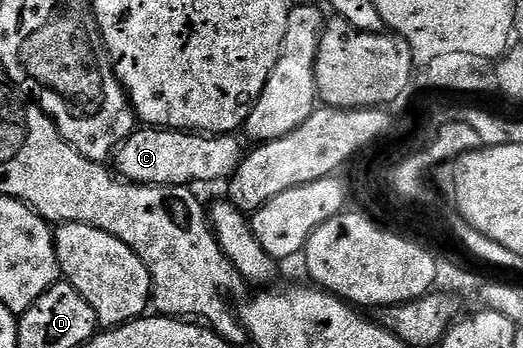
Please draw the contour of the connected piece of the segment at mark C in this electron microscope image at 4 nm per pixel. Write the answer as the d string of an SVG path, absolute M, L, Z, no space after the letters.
M142 126L119 146L112 164L117 175L132 184L190 186L210 184L213 180L226 182L234 175L244 155L243 141L238 138L234 134L199 134L177 128Z

